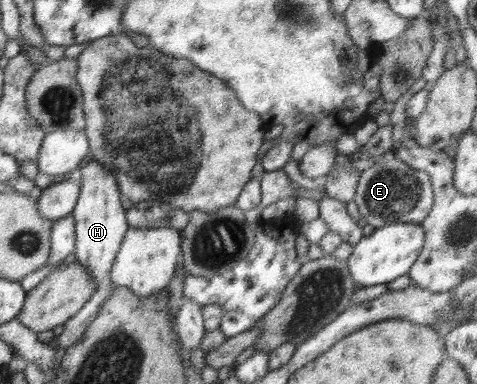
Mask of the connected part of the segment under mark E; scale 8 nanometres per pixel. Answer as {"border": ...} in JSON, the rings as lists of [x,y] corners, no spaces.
{"border":[[[394,157],[375,164],[359,175],[354,196],[361,219],[375,228],[389,224],[420,224],[429,216],[434,203],[430,177],[421,170],[399,162]]]}

